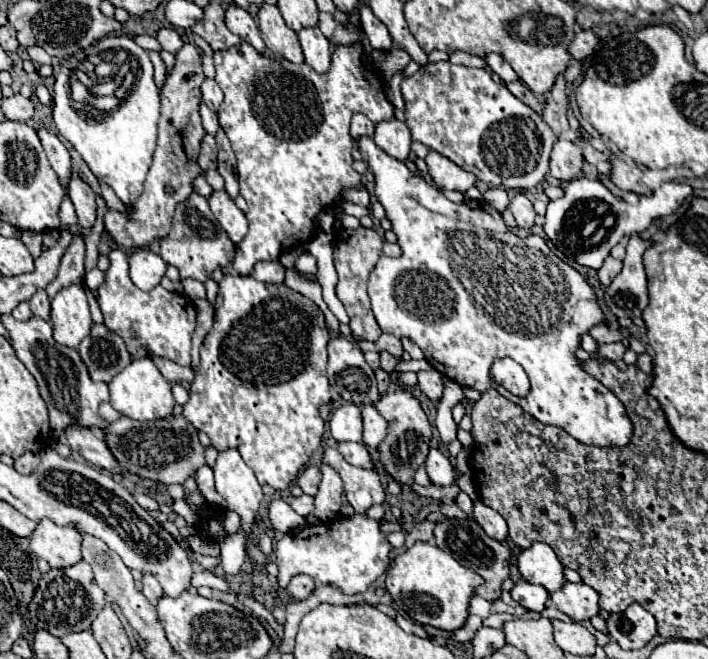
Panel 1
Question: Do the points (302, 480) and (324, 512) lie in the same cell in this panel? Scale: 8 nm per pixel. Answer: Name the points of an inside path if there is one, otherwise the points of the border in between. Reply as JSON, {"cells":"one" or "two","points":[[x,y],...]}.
{"cells":"two","points":[[315,497],[318,493],[318,488],[322,479],[322,473],[319,469],[319,464]]}

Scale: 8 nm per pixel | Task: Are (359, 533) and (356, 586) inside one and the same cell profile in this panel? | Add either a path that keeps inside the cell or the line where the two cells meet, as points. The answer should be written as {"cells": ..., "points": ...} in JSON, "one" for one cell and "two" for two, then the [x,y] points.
{"cells":"one","points":[[357,562]]}

